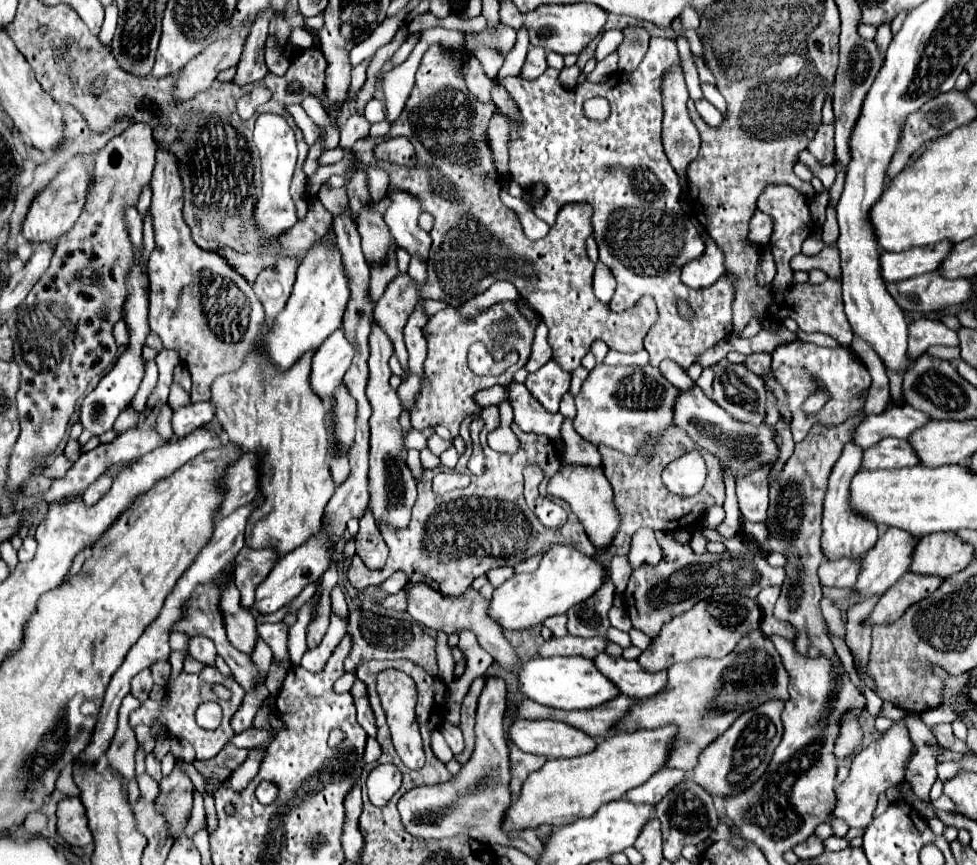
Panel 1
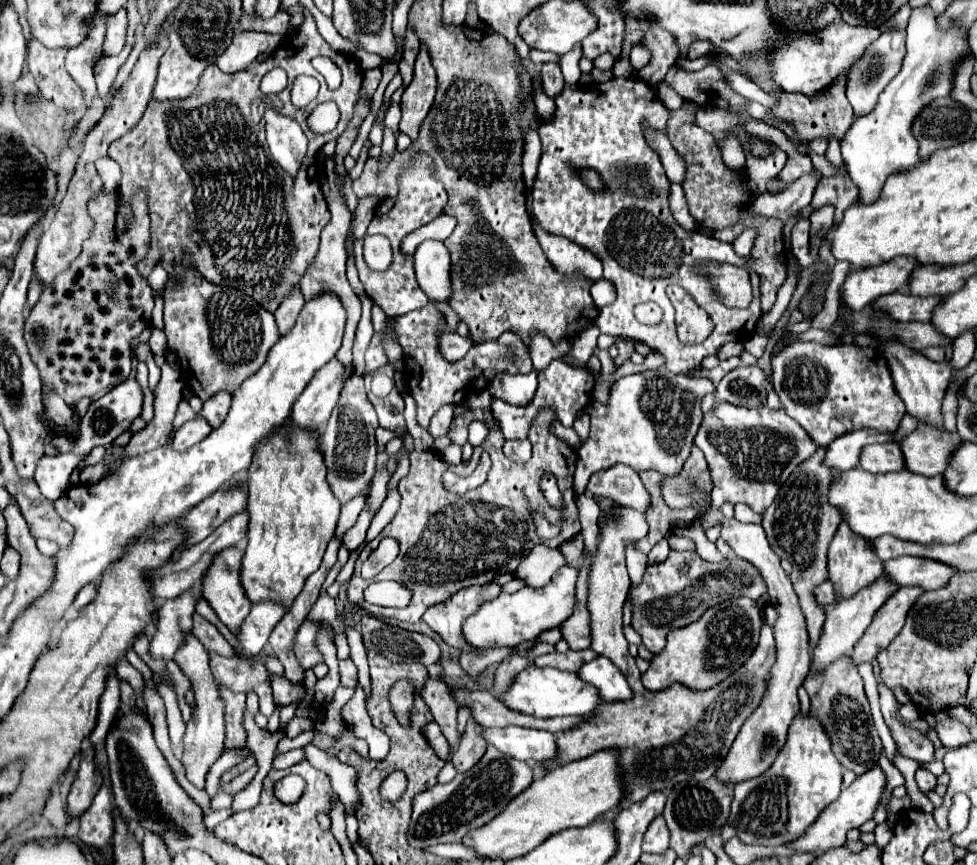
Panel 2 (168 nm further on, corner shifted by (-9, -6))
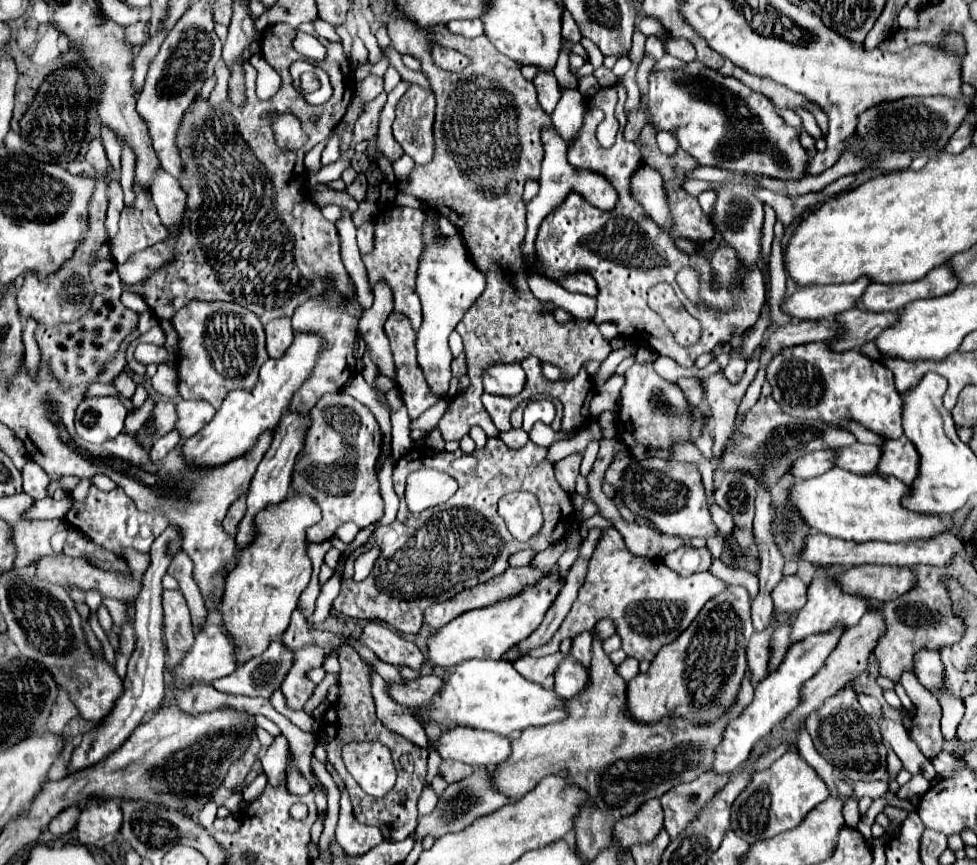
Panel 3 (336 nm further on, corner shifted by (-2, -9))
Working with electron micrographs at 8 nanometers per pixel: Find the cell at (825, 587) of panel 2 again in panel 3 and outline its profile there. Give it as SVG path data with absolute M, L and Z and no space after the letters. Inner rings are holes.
M783 576L771 592L773 608L779 612L799 612L807 602L807 584L799 576Z

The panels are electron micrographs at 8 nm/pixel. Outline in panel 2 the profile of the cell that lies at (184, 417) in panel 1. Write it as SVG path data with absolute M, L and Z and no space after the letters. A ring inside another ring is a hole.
M198 415L196 419L184 423L184 425L174 433L172 449L176 449L176 451L184 451L184 449L196 445L198 441L202 441L210 431L212 431L212 427L206 423L206 419Z

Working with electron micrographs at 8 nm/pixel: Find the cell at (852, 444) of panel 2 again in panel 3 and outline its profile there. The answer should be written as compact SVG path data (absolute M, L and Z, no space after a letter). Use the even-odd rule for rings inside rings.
M821 450L821 452L805 454L805 456L797 458L797 462L793 462L793 466L789 468L789 474L797 480L803 480L803 478L813 478L813 476L825 474L833 466L835 466L833 450Z

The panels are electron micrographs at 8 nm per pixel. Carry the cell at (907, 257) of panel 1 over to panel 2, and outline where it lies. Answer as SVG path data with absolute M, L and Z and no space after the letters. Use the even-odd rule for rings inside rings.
M896 257L876 267L850 271L840 289L840 301L844 301L854 311L862 311L880 295L906 289L908 279L918 265L920 263L916 263L916 259Z

